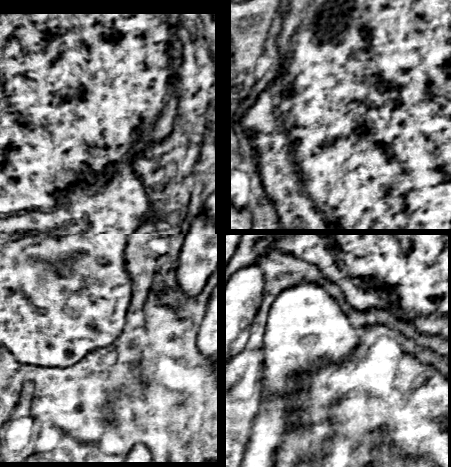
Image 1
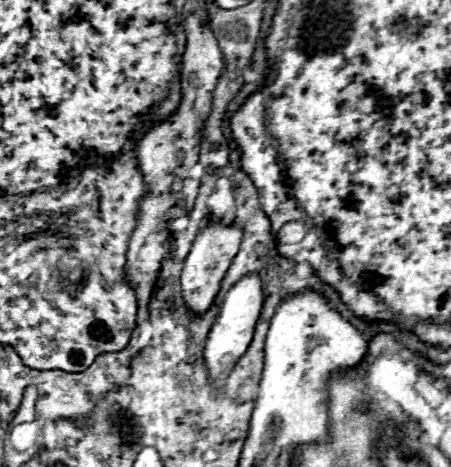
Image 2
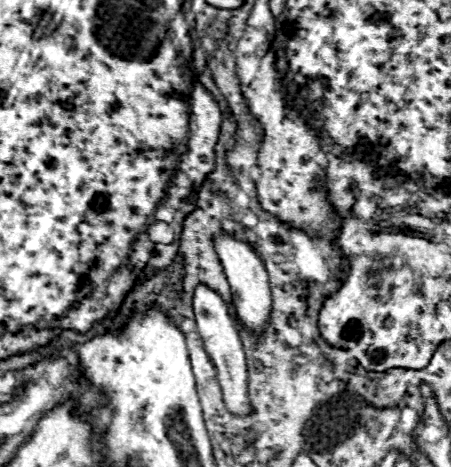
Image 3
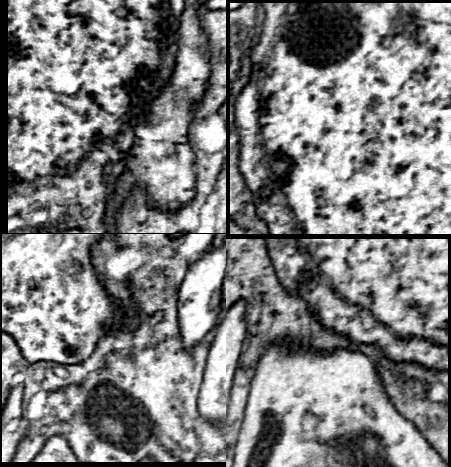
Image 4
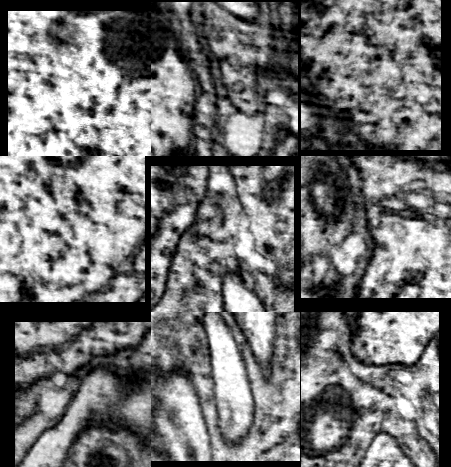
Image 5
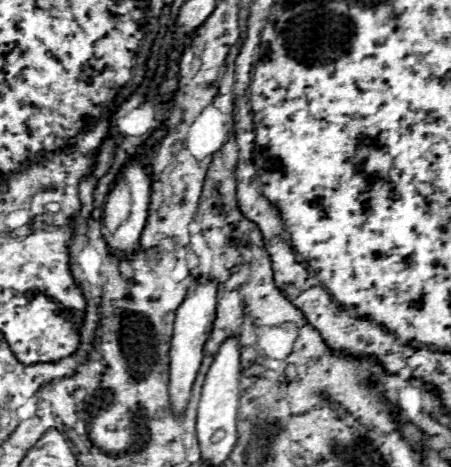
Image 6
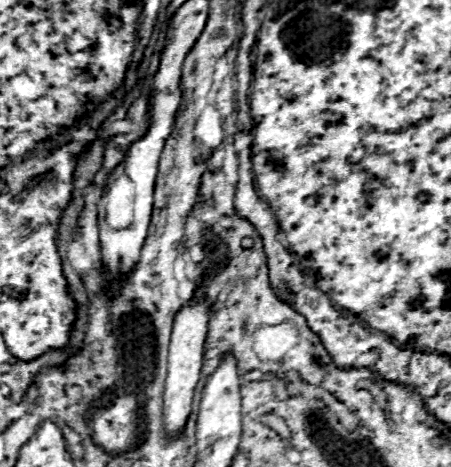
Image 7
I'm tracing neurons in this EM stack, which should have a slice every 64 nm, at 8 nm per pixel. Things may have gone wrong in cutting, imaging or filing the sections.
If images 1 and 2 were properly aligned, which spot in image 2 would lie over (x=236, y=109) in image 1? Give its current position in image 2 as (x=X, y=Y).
(x=231, y=114)

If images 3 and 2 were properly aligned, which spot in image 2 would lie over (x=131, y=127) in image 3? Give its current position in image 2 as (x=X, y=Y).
(x=319, y=127)

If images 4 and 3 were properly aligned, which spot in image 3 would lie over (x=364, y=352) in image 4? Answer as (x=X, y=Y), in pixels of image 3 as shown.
(x=82, y=347)

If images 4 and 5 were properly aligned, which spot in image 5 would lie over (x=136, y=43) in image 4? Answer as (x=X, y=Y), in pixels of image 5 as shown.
(x=311, y=38)

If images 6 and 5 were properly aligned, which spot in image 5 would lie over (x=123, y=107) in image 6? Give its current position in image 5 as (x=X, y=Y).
(x=316, y=101)

